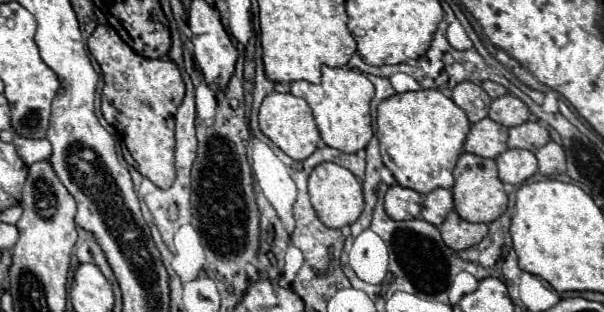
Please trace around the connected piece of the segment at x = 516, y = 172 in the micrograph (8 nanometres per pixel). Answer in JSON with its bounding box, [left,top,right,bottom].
[496,149,538,185]

